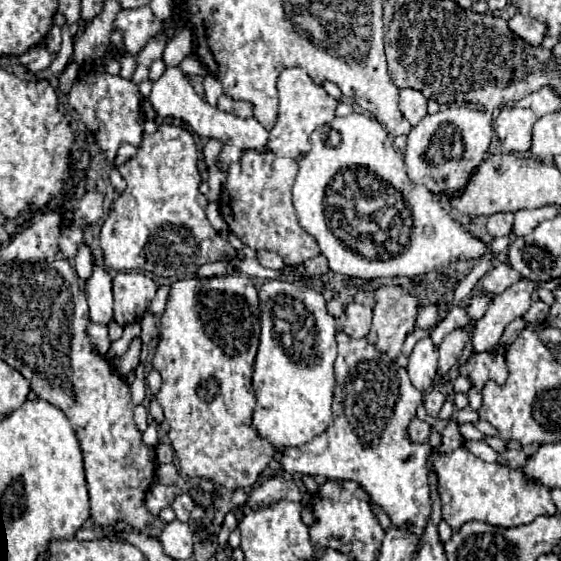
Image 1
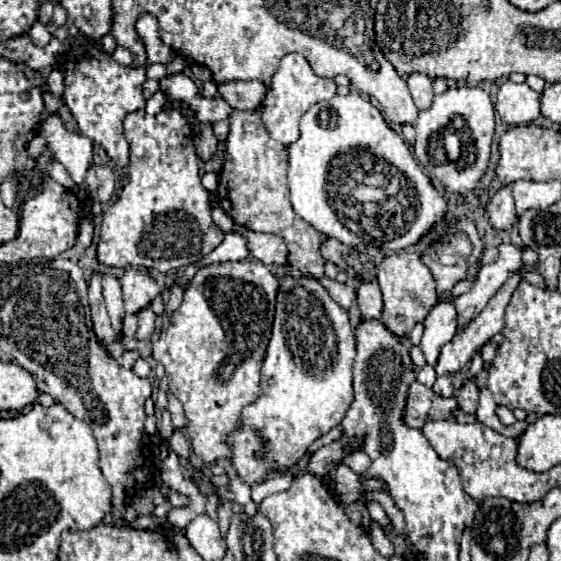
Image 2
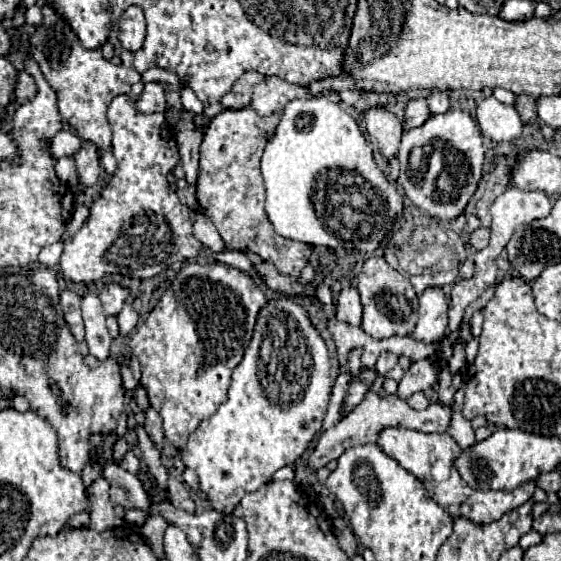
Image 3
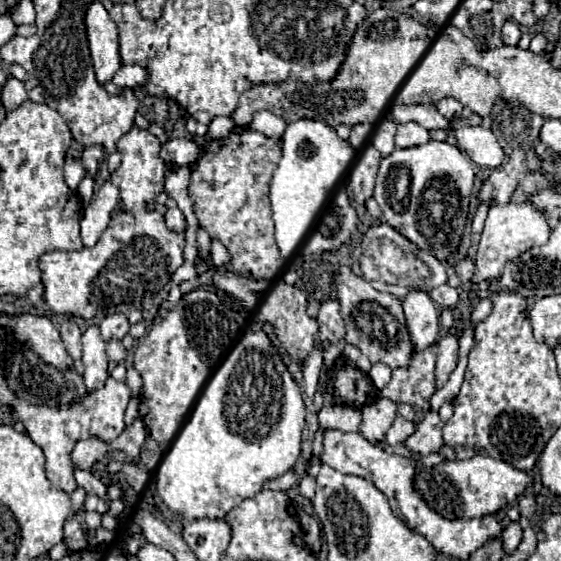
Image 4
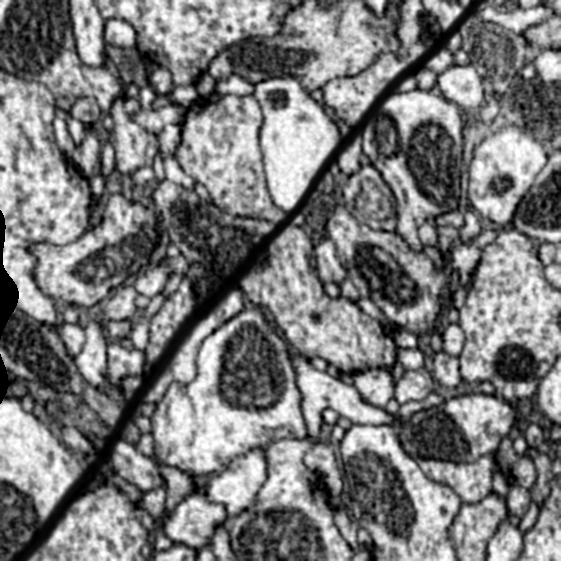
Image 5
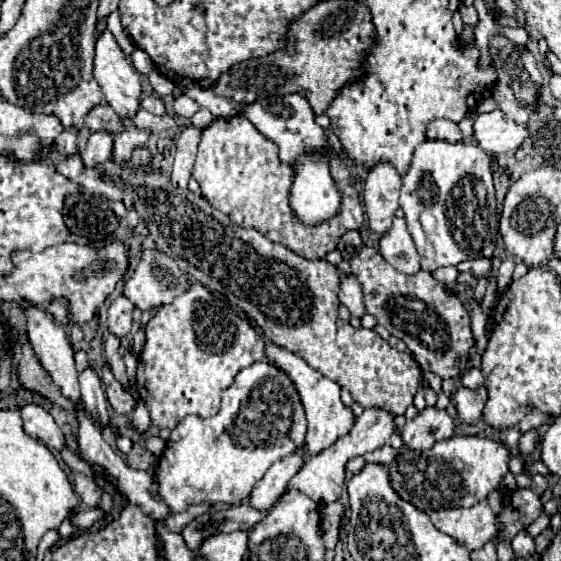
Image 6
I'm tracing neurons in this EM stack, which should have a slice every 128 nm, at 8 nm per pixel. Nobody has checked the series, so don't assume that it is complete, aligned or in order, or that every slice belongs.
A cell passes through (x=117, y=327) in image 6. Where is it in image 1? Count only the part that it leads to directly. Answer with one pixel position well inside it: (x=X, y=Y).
(x=131, y=292)

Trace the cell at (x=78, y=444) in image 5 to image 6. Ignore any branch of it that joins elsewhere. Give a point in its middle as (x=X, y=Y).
(x=37, y=423)

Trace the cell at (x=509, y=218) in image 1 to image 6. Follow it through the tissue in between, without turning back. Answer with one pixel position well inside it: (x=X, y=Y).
(x=479, y=268)

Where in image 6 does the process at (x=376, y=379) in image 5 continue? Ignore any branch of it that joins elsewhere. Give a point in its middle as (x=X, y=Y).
(x=323, y=476)

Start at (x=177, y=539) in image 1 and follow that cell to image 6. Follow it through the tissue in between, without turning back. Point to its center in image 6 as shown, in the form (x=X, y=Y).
(x=224, y=554)

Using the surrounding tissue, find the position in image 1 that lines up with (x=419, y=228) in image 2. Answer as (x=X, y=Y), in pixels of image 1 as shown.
(x=414, y=252)

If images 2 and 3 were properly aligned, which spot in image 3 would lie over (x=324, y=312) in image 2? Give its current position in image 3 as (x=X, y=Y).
(x=300, y=318)

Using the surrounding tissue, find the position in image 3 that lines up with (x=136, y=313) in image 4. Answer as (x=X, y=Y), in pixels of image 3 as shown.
(x=135, y=292)

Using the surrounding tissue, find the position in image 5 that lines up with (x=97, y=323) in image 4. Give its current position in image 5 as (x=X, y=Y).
(x=100, y=297)

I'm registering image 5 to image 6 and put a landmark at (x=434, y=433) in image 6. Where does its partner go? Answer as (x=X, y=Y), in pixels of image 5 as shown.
(x=423, y=398)

